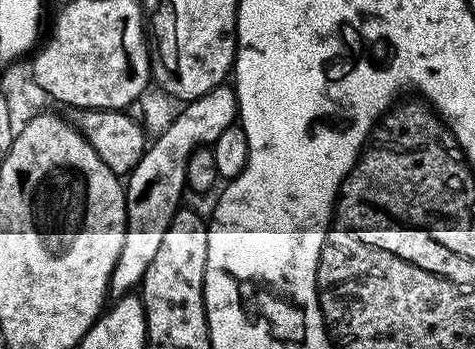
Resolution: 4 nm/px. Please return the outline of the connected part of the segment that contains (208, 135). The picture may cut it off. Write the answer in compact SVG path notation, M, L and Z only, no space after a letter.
M223 85L208 89L200 97L189 100L172 125L153 136L146 152L140 161L130 170L124 183L126 193L126 232L124 245L120 249L120 257L116 257L116 265L110 278L110 295L121 297L131 294L141 284L144 273L148 273L148 265L152 265L152 257L160 250L160 241L164 241L164 233L172 217L180 210L178 203L182 199L182 191L186 186L186 162L196 150L212 145L224 129L238 123L238 98L233 86Z

